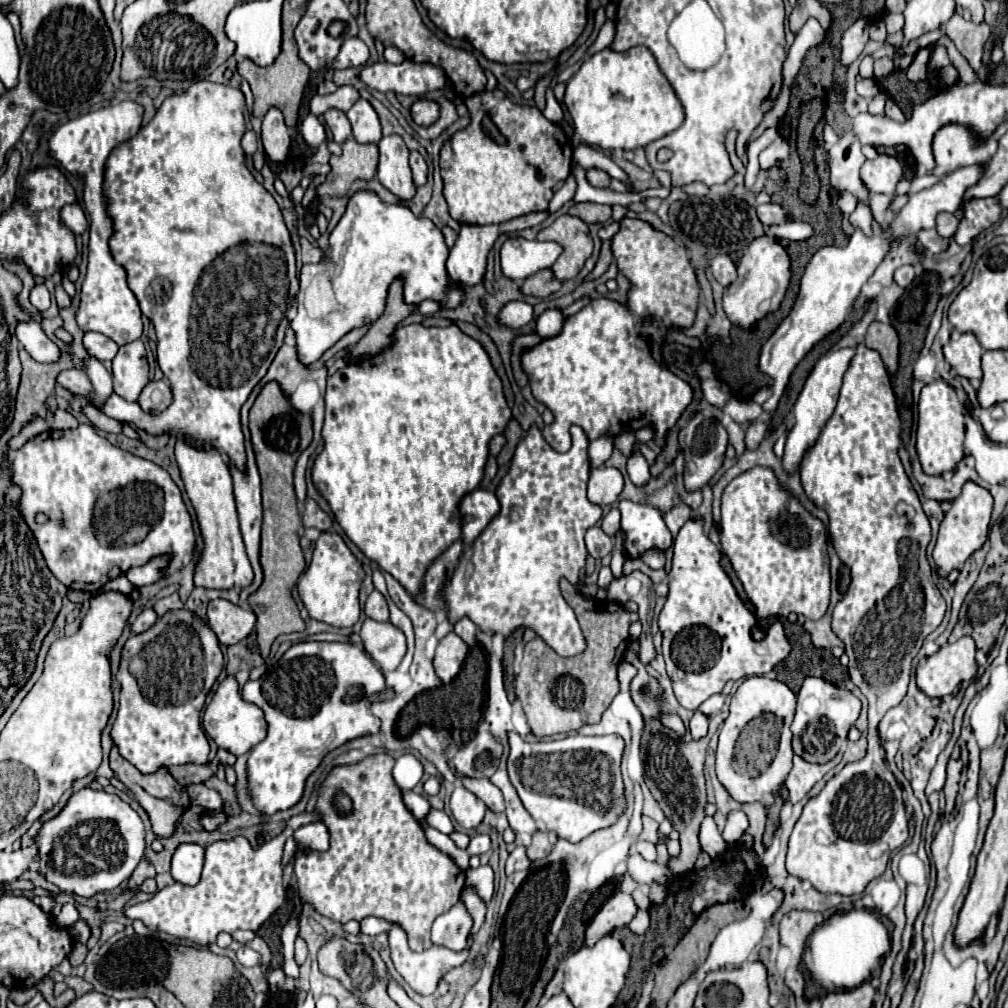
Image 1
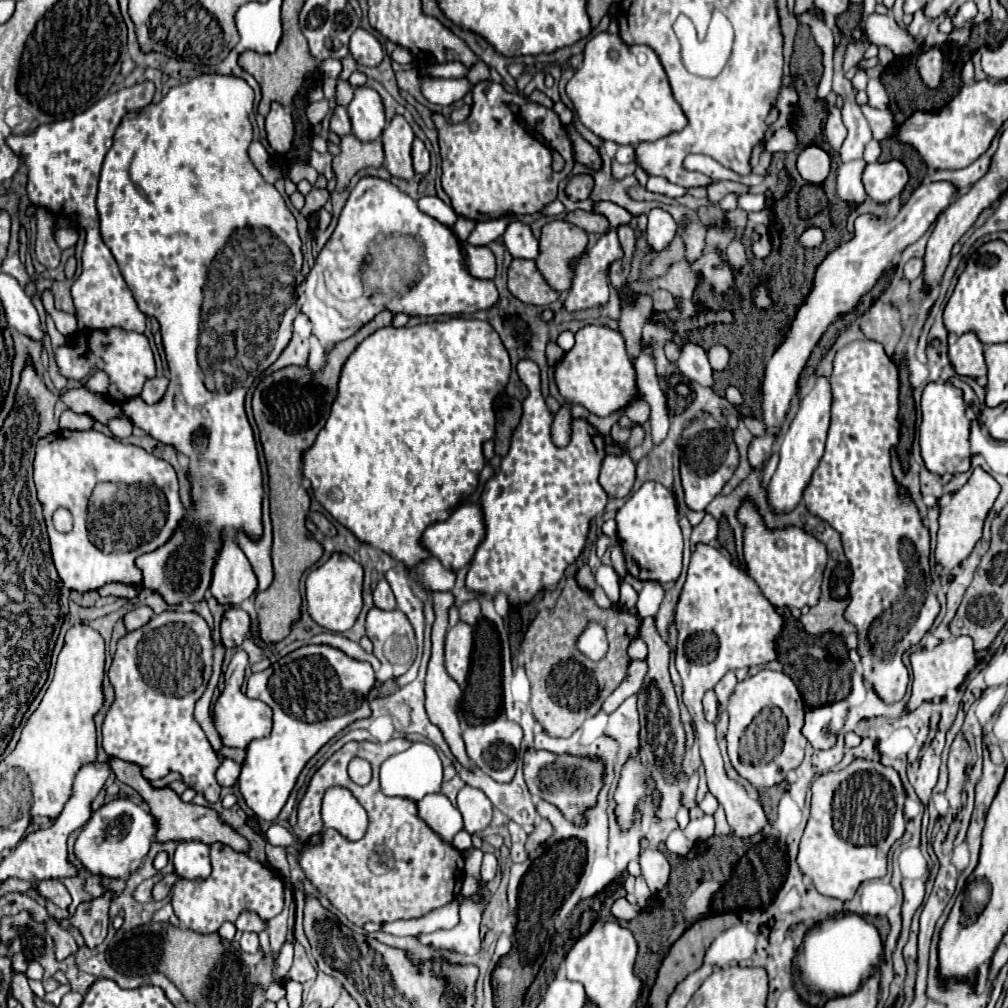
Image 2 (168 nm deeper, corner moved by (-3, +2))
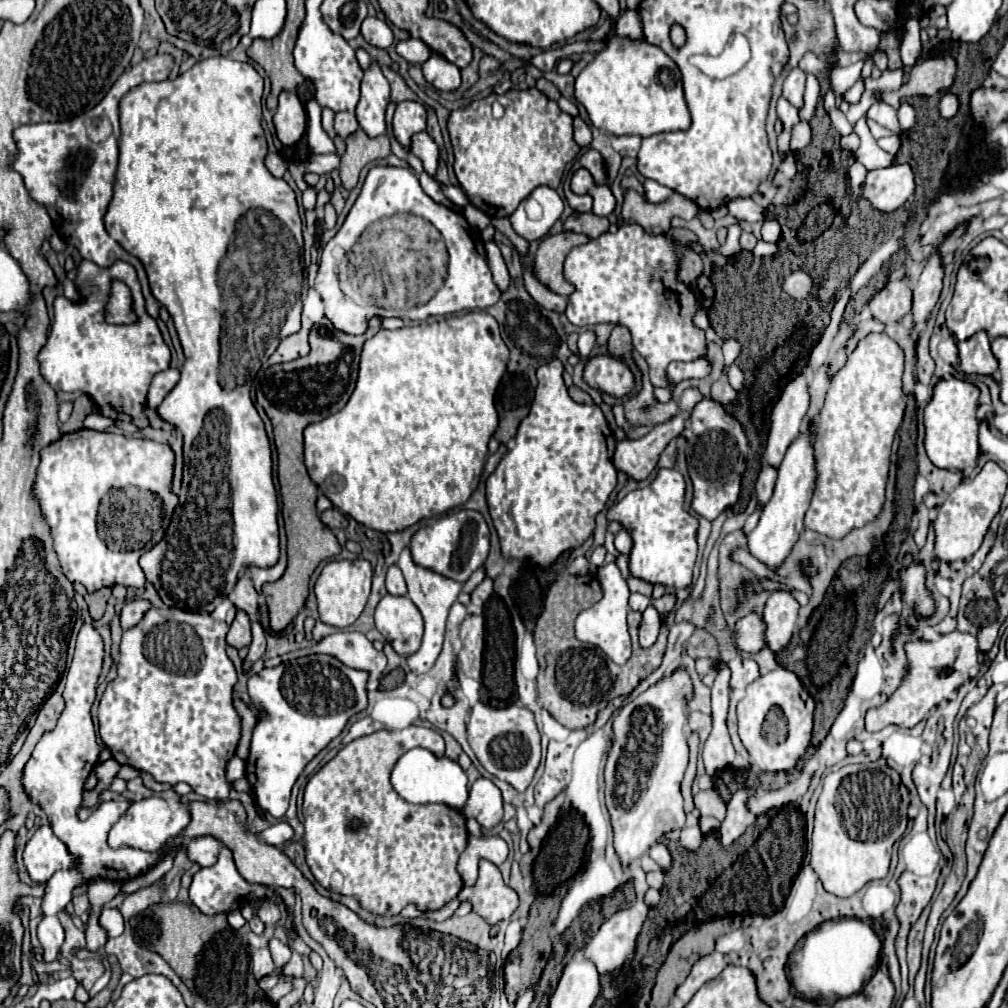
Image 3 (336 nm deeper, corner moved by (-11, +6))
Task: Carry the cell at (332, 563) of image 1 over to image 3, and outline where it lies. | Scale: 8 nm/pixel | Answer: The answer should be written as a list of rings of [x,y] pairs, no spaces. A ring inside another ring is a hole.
[[[332,560],[328,562],[314,586],[316,598],[318,598],[318,610],[320,620],[324,624],[332,624],[338,628],[352,626],[358,616],[362,614],[368,596],[370,596],[370,584],[372,584],[372,566],[368,560]]]

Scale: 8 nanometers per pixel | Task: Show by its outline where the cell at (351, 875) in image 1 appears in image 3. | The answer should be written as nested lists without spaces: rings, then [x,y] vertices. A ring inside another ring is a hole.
[[[408,726],[398,732],[378,730],[370,736],[356,738],[324,764],[304,790],[304,848],[314,878],[332,892],[356,898],[364,910],[376,916],[396,916],[408,904],[420,910],[440,910],[446,902],[456,898],[464,886],[456,864],[468,844],[466,818],[444,804],[404,802],[390,784],[390,770],[396,758],[416,746],[424,746],[434,754],[444,754],[442,736],[422,726]],[[354,818],[364,822],[364,828],[358,832],[348,828],[348,820]]]

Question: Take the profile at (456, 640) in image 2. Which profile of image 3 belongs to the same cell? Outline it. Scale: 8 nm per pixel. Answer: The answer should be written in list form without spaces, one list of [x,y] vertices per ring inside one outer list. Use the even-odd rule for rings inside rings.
[[[468,616],[460,624],[462,650],[458,652],[458,668],[464,676],[480,680],[482,648],[484,648],[484,618]]]

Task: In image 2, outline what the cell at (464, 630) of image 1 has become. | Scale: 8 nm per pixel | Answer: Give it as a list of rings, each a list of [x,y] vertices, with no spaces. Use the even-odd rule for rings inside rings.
[[[470,600],[460,606],[460,620],[462,622],[474,626],[478,618],[480,618],[480,602],[478,600]]]

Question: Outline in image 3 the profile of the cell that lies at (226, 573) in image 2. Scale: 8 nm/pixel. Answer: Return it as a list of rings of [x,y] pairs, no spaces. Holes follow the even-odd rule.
[[[242,572],[242,574],[238,576],[238,582],[236,582],[234,590],[228,594],[230,602],[232,602],[238,610],[244,610],[251,621],[254,621],[254,618],[258,620],[258,597],[259,594],[254,590],[252,578],[250,578],[246,572]]]

